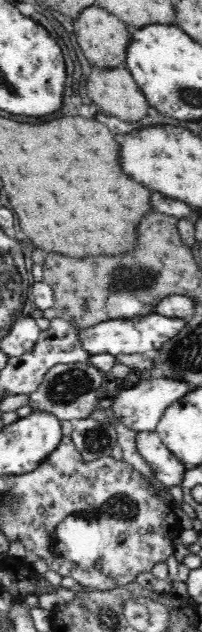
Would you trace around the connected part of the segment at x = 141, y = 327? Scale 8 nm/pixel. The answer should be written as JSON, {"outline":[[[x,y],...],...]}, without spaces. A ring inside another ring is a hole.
{"outline":[[[152,313],[150,316],[140,319],[112,319],[100,321],[98,324],[92,324],[92,326],[84,326],[84,328],[78,327],[76,339],[80,341],[80,347],[90,354],[102,354],[102,352],[113,355],[146,353],[148,350],[160,348],[160,344],[164,340],[168,340],[170,336],[174,336],[182,324],[184,324],[183,319],[173,319],[162,314]]]}

